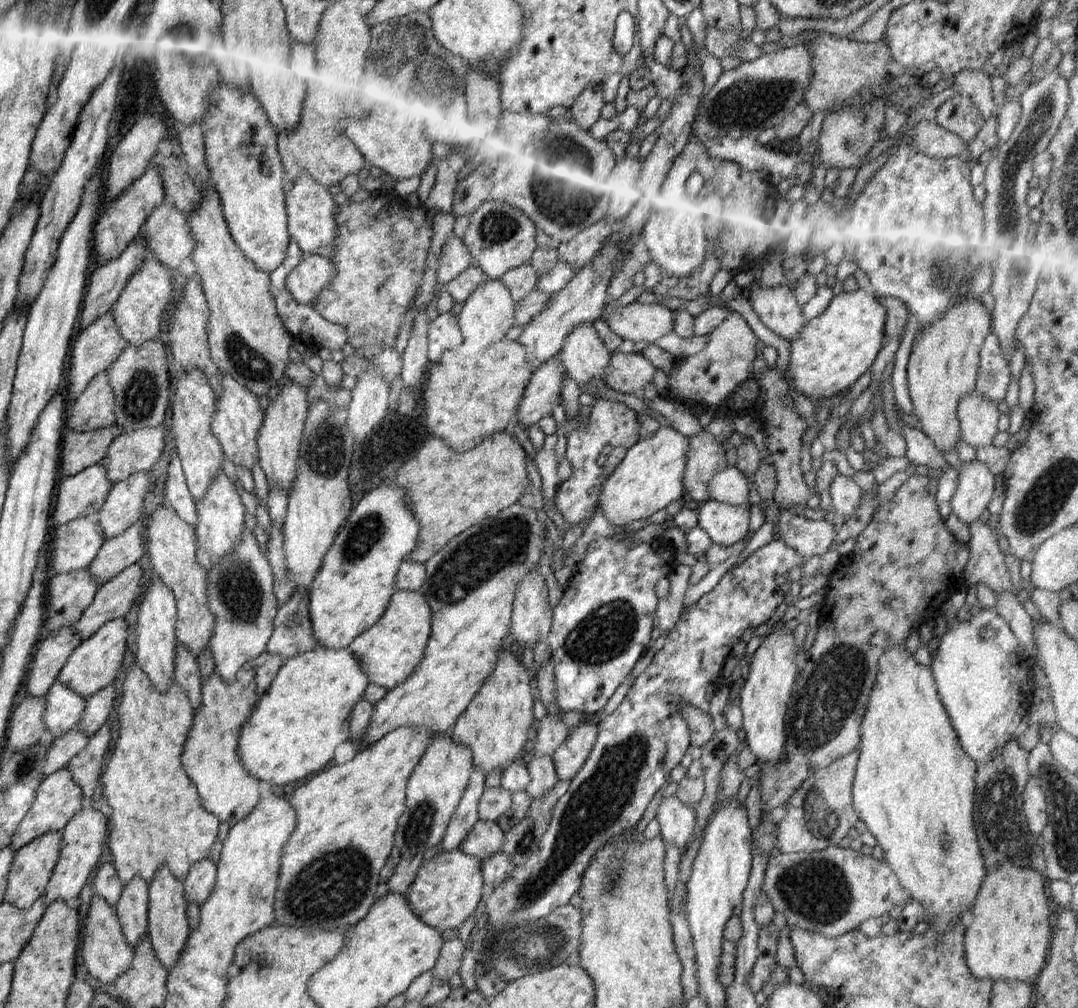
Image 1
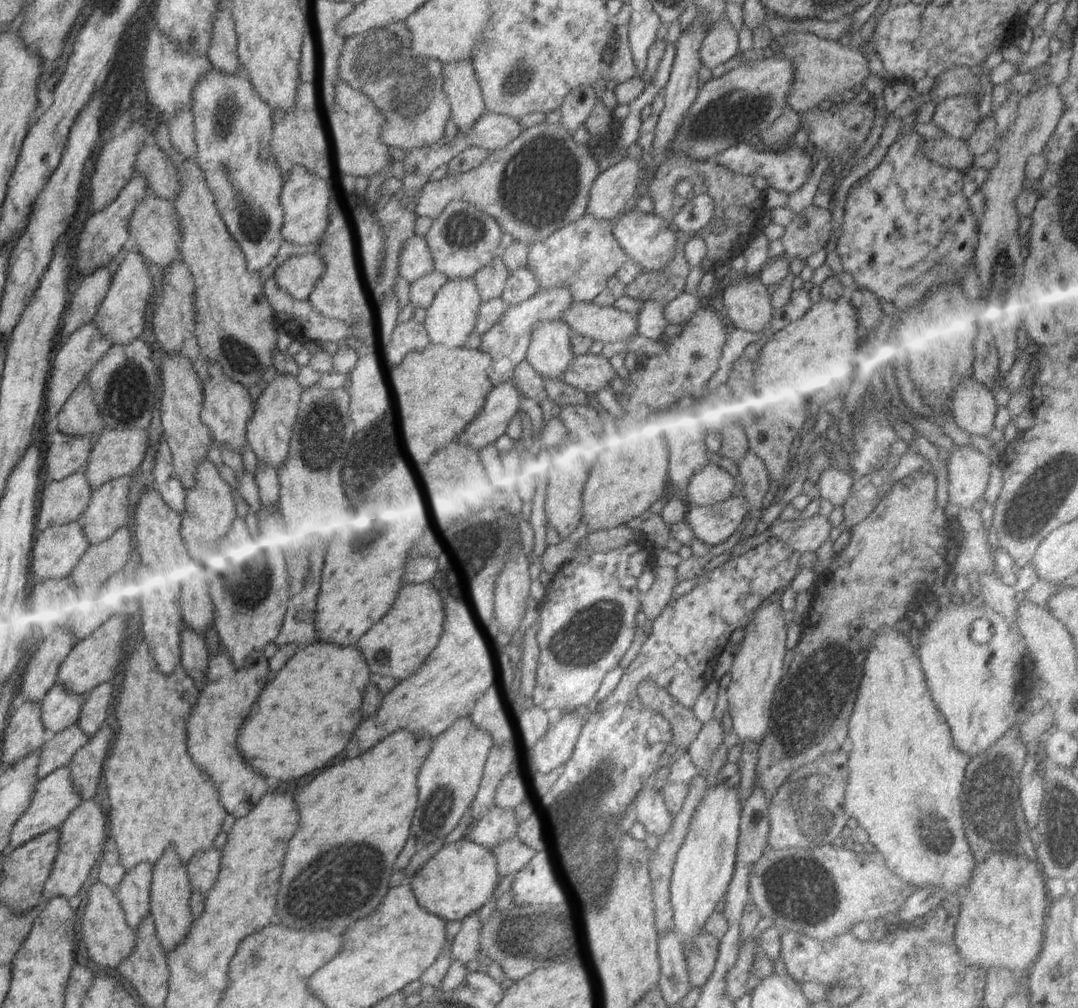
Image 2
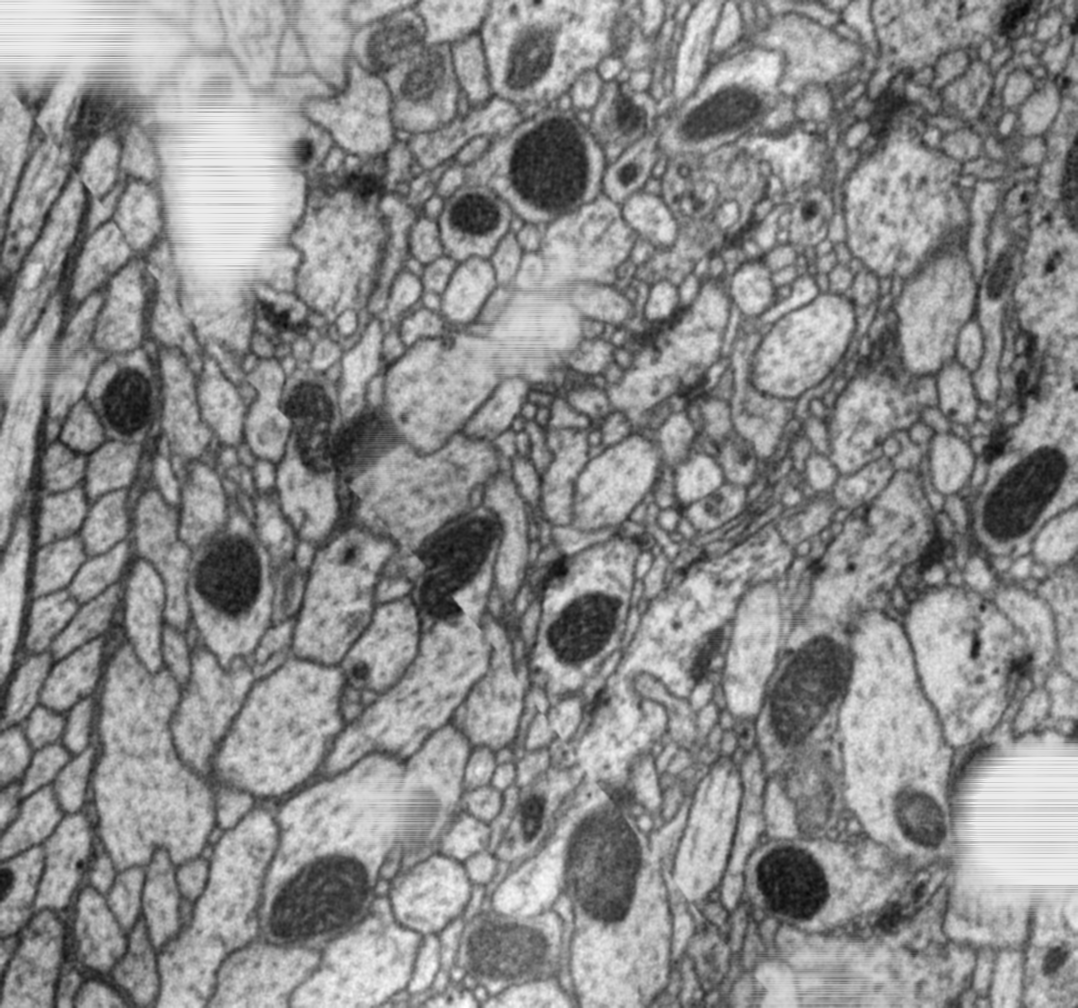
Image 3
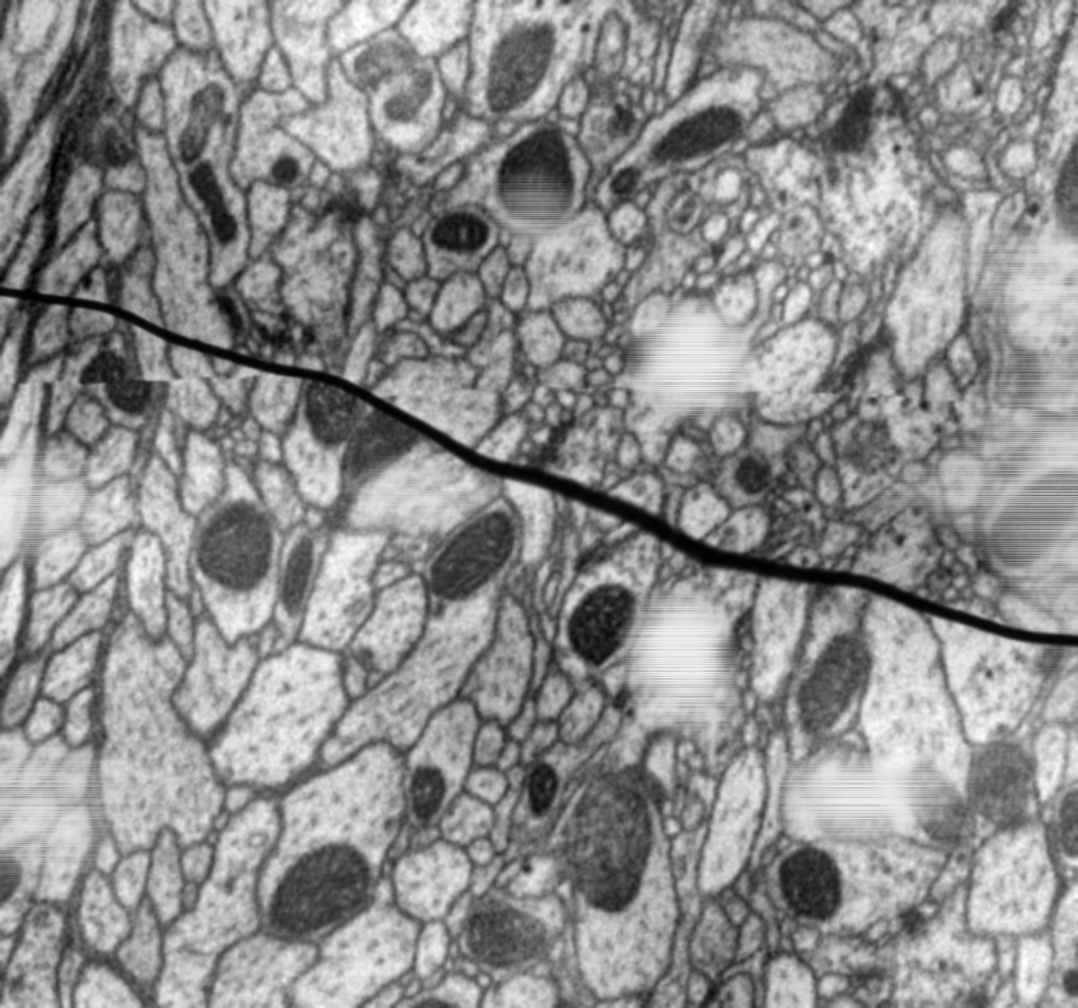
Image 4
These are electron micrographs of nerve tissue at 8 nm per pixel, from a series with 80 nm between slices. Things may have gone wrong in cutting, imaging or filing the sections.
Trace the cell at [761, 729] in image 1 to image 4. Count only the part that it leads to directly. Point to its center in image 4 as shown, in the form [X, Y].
[780, 615]

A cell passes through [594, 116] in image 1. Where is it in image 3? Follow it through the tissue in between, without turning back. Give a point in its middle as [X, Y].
[585, 92]

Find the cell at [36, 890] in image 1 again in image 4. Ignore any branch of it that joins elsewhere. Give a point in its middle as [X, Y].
[2, 895]

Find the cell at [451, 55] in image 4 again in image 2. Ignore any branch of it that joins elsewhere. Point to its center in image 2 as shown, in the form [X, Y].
[466, 100]

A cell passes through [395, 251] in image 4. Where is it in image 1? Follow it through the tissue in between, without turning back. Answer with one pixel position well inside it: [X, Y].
[454, 260]

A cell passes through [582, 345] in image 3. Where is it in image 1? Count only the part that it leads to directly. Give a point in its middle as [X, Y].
[629, 374]

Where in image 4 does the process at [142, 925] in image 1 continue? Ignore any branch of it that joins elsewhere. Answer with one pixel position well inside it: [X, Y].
[128, 881]

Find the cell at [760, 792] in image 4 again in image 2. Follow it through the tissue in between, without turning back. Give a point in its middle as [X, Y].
[704, 865]

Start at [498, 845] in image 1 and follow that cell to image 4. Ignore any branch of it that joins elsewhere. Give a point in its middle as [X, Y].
[467, 820]

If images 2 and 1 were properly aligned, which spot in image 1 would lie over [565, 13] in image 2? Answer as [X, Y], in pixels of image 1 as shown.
[575, 6]

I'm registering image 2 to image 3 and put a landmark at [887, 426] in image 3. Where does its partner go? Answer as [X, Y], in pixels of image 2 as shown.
[899, 432]

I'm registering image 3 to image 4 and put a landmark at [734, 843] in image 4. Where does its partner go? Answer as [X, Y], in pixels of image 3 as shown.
[711, 841]

